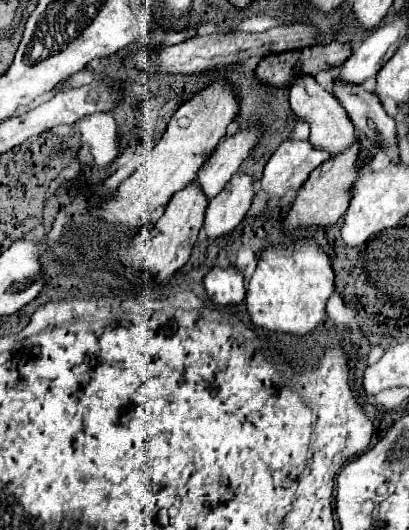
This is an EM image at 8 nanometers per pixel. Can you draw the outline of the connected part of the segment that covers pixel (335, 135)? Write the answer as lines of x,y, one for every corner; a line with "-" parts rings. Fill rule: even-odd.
298,76
294,80
294,84
290,88
290,106
298,120
304,120
310,124
308,142
320,150
326,150
330,156
338,156
344,150
348,150
350,146
354,146
356,142
360,142
360,138
356,136
356,128
352,126
346,110
340,106
340,102
334,98
334,94
330,94
326,88
322,88
314,78

